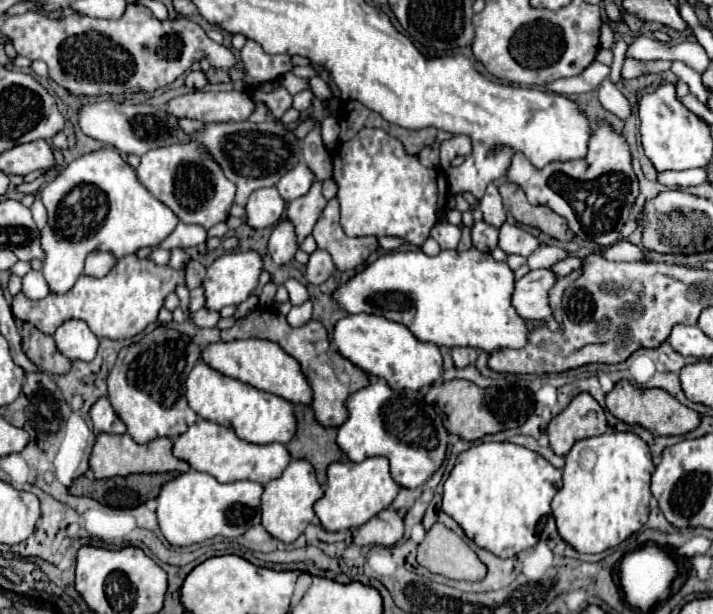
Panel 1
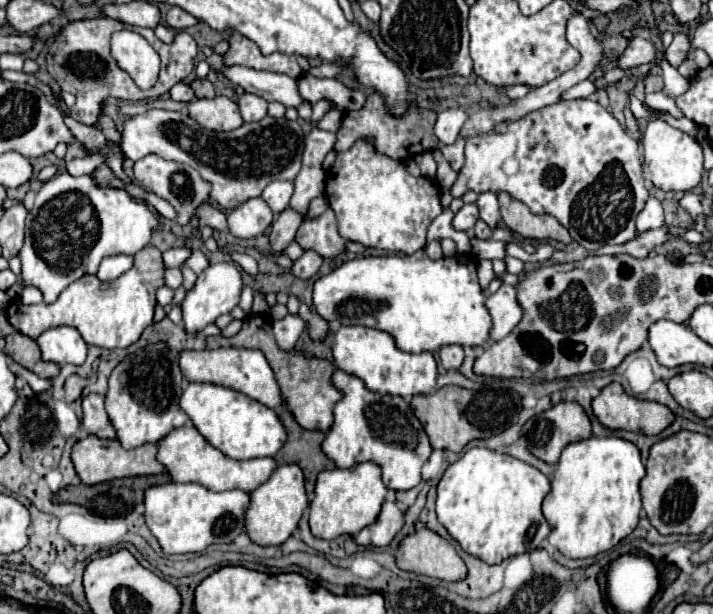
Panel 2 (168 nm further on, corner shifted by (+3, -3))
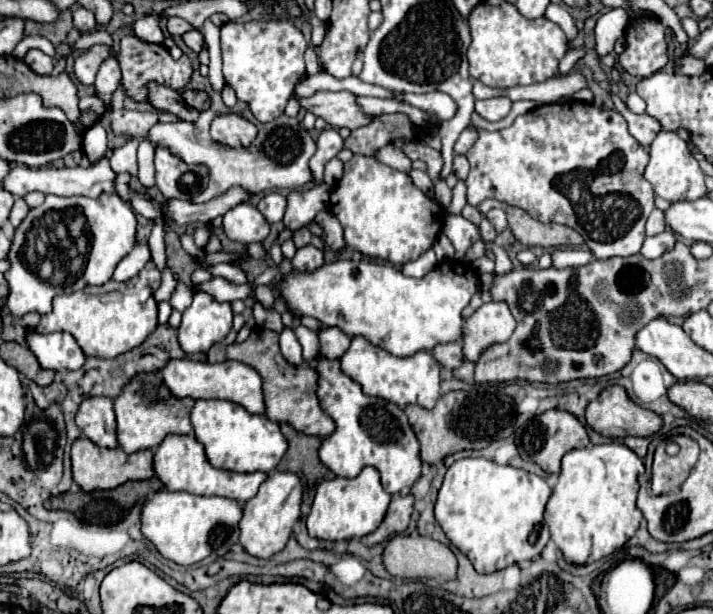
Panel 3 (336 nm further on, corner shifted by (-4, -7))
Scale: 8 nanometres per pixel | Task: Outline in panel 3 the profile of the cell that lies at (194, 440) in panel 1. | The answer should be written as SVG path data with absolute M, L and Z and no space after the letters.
M170 434L164 438L164 442L156 448L154 454L154 470L156 476L162 480L166 490L186 490L190 494L200 496L226 496L232 500L238 500L244 504L246 500L254 498L258 494L260 484L266 480L266 472L232 472L214 468L204 452L204 446L196 440L194 434Z

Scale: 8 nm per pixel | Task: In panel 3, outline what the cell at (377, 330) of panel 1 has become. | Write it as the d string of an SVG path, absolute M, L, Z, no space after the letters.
M354 336L350 348L340 358L342 370L362 386L368 396L380 396L392 404L406 406L418 404L422 408L432 408L440 398L440 364L426 350L416 352L408 358L396 358L384 348L370 344L364 336Z

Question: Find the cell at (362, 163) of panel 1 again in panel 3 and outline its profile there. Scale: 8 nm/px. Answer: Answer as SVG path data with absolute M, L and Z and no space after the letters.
M360 154L344 164L344 174L330 194L330 212L340 220L348 248L394 264L406 264L426 252L444 218L440 204L414 186L408 174Z

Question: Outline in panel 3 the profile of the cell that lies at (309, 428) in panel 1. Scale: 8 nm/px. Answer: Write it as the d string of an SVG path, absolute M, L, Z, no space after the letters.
M280 424L280 428L288 440L288 452L280 460L278 470L298 474L306 488L306 496L312 496L314 488L322 480L332 480L336 476L318 458L322 440L318 436L306 436L306 434L290 428L290 424Z

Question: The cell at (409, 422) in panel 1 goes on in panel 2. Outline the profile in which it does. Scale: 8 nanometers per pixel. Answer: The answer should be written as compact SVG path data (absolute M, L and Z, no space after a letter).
M335 370L331 384L343 394L335 404L335 422L327 432L321 450L339 468L351 468L361 462L375 462L381 466L383 484L391 490L409 490L421 482L421 466L431 456L431 444L423 426L409 408L409 402L401 396L375 394L365 388L365 384L347 372Z

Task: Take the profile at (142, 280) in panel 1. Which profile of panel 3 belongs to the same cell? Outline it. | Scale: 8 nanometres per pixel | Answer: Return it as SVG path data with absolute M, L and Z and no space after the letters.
M150 260L144 270L132 278L130 282L124 284L124 292L122 292L122 283L119 283L121 291L110 291L105 294L92 294L91 288L97 289L97 286L87 286L78 292L72 294L60 294L54 298L54 308L50 314L44 314L40 318L40 324L36 328L32 328L32 332L38 334L52 334L52 332L70 332L78 344L82 346L86 356L96 356L96 358L116 358L124 352L130 352L132 348L140 346L146 336L158 326L158 302L154 300L154 290L160 286L160 270L156 268L156 264Z

